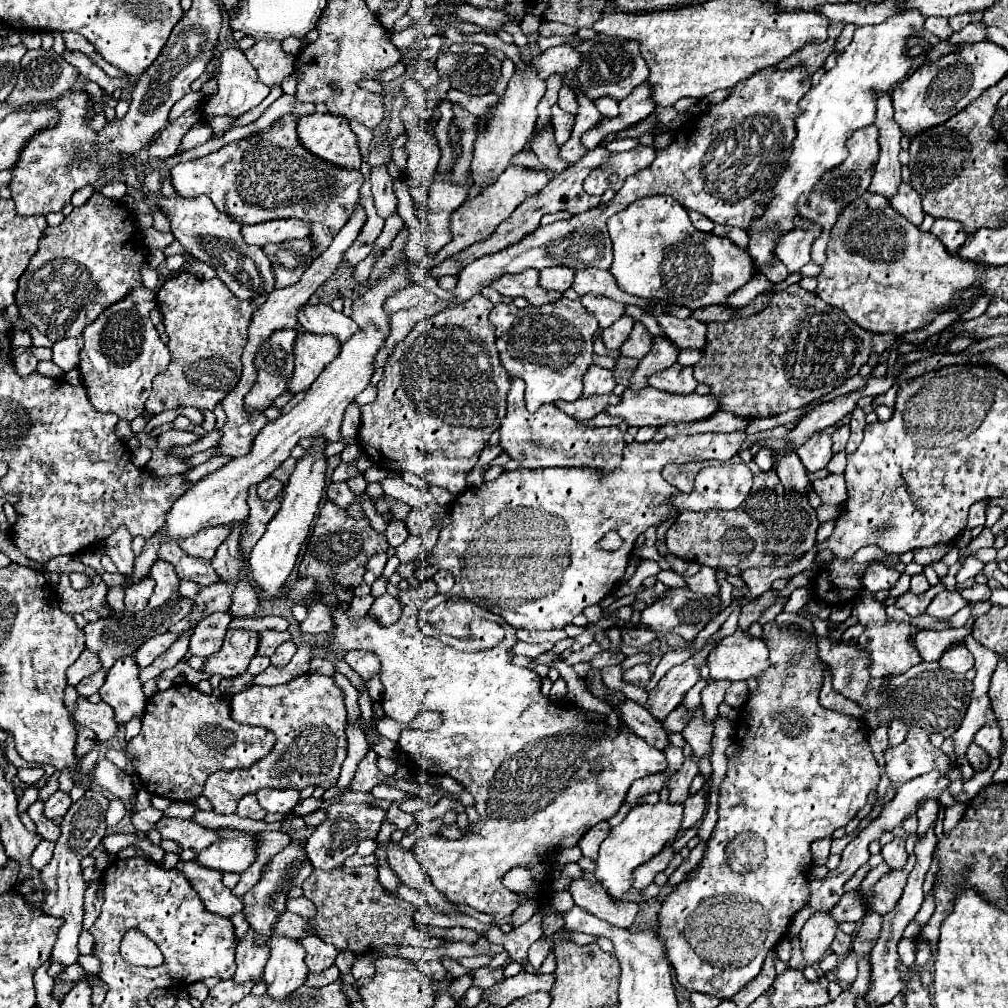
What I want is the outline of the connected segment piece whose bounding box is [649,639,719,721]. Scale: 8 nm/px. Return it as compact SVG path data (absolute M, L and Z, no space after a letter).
M719 639L707 643L685 663L669 669L667 675L657 683L657 687L649 691L649 711L657 721L663 721L681 703L685 691L689 691L701 679L701 669L707 665L707 655L711 655L717 643Z

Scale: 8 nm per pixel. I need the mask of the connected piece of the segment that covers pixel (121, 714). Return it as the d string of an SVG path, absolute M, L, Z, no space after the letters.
M133 655L117 659L117 663L107 671L107 679L99 689L99 695L115 709L117 723L127 723L131 717L143 713L147 699L141 691L139 667Z

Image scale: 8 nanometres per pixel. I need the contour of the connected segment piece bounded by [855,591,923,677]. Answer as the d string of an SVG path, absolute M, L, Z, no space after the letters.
M861 591L859 597L855 599L855 613L859 617L859 623L867 625L867 629L863 631L863 635L859 637L859 645L865 647L871 655L871 665L869 665L869 673L871 677L887 677L887 675L901 675L907 669L911 669L913 665L921 663L923 659L919 657L917 649L913 647L913 643L909 641L909 635L913 631L917 631L917 627L909 625L909 623L901 623L901 621L889 621L885 615L885 607L881 605L881 601L873 599L873 593L869 591Z

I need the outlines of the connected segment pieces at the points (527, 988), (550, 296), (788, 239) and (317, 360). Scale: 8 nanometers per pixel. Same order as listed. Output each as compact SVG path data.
M527 971L517 973L515 977L505 977L493 987L483 991L483 999L489 1005L507 1007L515 999L521 999L535 991L549 991L553 987L553 975L533 975Z
M523 271L523 273L517 273L517 275L503 275L501 279L495 279L489 287L499 291L501 295L505 297L525 297L531 305L545 305L545 303L553 303L561 297L561 293L557 291L545 291L539 287L537 283L537 275L539 271Z
M809 221L807 229L793 229L783 235L781 243L775 247L777 259L787 267L789 273L797 273L805 263L811 261L811 245L821 235L823 227Z
M301 333L295 339L295 373L287 391L297 395L307 391L321 371L339 355L341 343L333 335Z

